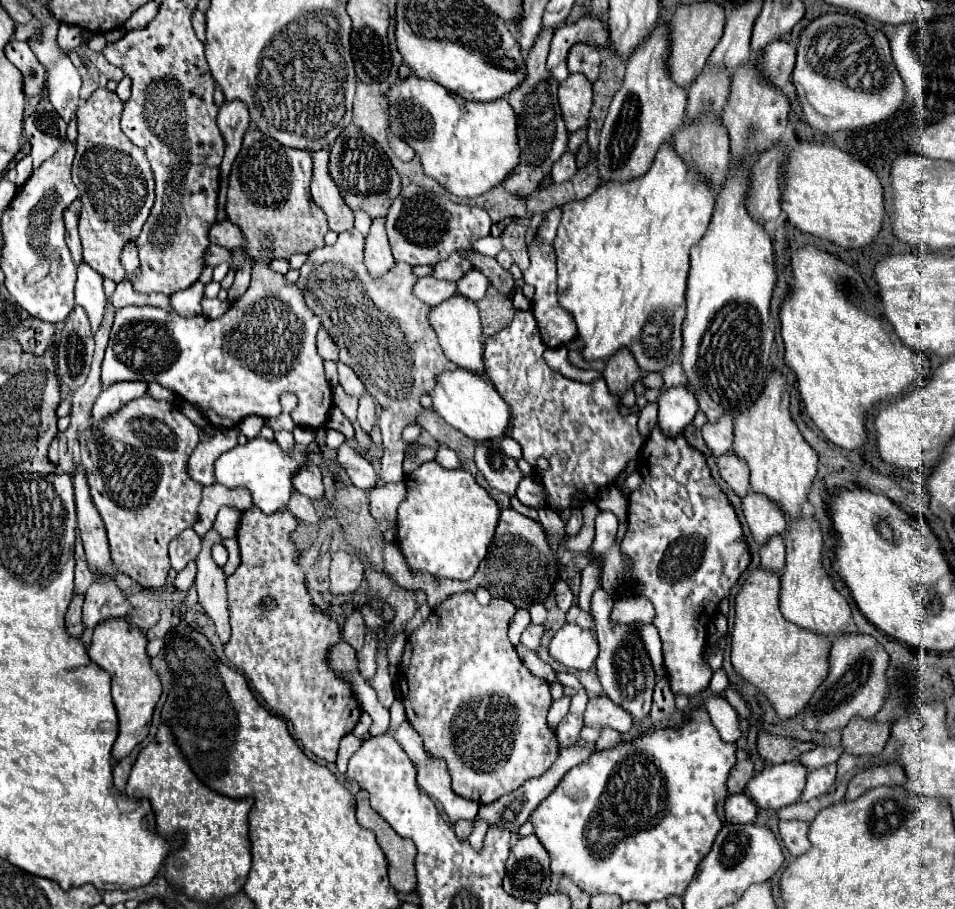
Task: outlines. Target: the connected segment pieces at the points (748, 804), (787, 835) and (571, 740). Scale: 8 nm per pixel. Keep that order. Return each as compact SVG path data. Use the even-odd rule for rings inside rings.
M738 793L738 795L730 795L724 803L724 817L726 817L726 823L736 823L736 825L746 825L746 823L752 823L754 817L756 817L756 805L744 795L744 793Z
M780 821L780 837L784 841L784 847L790 851L792 857L800 857L804 851L808 851L808 823L804 821Z
M580 689L570 703L570 711L568 715L560 721L560 725L556 727L556 737L560 747L574 747L580 741L580 731L584 727L584 711L586 711L586 703L588 697L586 693Z

